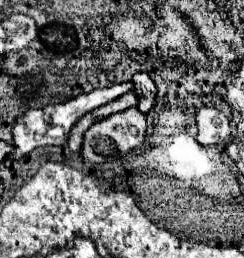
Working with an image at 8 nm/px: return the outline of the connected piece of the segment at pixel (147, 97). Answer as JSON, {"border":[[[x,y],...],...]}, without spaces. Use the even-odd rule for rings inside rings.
{"border":[[[137,72],[133,78],[133,84],[135,84],[135,94],[137,94],[137,108],[139,108],[139,112],[147,114],[155,104],[157,88],[155,88],[153,80],[149,78],[149,74],[145,74],[145,72]]]}

